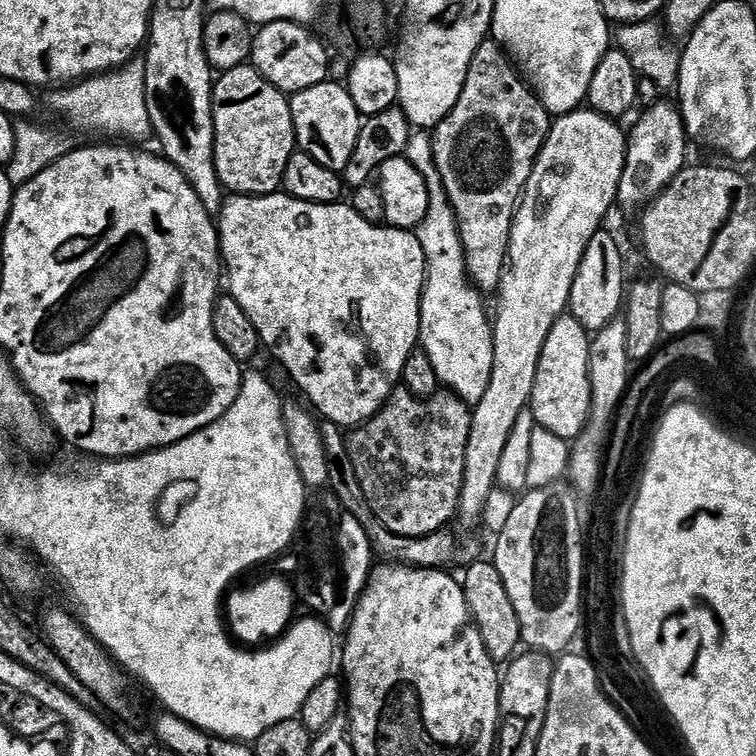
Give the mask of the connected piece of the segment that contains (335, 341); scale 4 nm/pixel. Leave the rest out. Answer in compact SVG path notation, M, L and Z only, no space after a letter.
M287 194L229 195L220 206L218 231L222 264L226 269L227 291L238 302L238 306L246 310L246 318L254 322L254 330L258 330L261 345L267 351L269 348L276 355L277 362L292 375L293 382L308 395L307 403L321 417L324 415L330 423L341 424L344 430L351 430L375 416L380 411L380 407L388 401L397 385L401 383L406 362L412 357L413 352L417 351L420 344L420 299L424 293L424 277L428 274L428 263L426 254L422 250L422 242L418 242L415 231L366 222L348 202L315 204L305 200L296 200Z

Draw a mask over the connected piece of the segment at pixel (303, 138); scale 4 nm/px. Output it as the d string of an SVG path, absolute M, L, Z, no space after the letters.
M332 83L310 86L310 90L295 93L291 97L292 117L299 151L310 154L310 158L314 158L314 162L322 162L322 166L343 173L354 154L354 148L358 146L362 117L347 87L343 83Z

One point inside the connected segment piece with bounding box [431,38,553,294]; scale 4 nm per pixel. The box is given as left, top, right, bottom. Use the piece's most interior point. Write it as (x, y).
(486, 148)

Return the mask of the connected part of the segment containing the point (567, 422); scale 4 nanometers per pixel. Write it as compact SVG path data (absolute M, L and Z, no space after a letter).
M571 314L558 317L540 355L530 413L539 427L569 442L575 441L588 423L592 394L588 373L591 357L590 333L582 326L582 322L575 320Z

